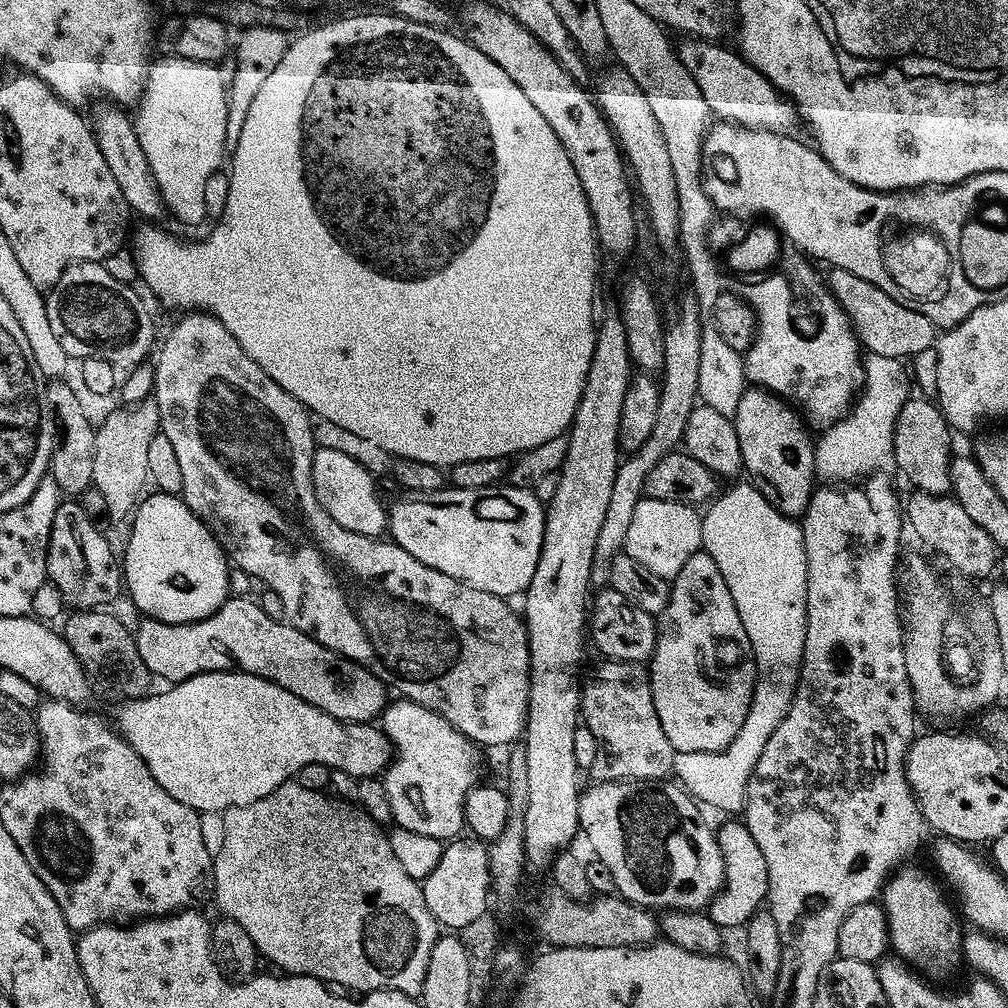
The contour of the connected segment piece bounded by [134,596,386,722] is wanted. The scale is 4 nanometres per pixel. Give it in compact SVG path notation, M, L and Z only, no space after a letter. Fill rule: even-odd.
M232 596L225 600L217 612L204 620L196 620L193 624L167 624L151 618L144 618L141 621L141 624L135 625L134 628L138 654L142 654L142 662L146 662L148 671L153 677L160 679L161 676L162 679L168 680L164 682L179 682L203 672L226 672L235 665L239 671L249 672L273 680L275 684L281 684L286 690L290 690L290 694L298 694L298 698L310 702L310 706L318 706L318 710L339 720L372 722L386 707L386 699L384 700L386 685L370 669L355 664L353 660L348 660L340 653L332 652L326 646L314 642L314 638L302 634L302 630L298 630L293 624L273 620L263 613L255 599Z

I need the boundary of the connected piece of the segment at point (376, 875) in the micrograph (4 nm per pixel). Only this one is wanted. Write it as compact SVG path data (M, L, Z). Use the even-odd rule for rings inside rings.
M289 782L278 786L266 798L258 798L258 802L250 802L246 806L230 808L223 813L226 822L226 839L222 842L222 850L214 858L212 866L212 883L214 885L214 901L221 908L223 915L238 922L250 934L259 955L265 961L272 961L284 968L285 973L294 976L315 976L329 986L341 984L341 989L351 990L356 994L377 992L380 988L389 988L405 992L407 996L416 998L424 991L426 970L430 966L430 954L438 939L438 925L434 914L426 906L424 889L421 881L415 880L402 868L391 849L389 833L379 828L355 803L341 800L327 791L315 792L297 782Z

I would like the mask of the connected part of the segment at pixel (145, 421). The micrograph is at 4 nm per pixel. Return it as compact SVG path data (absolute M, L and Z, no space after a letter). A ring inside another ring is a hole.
M147 400L141 404L133 406L124 406L112 411L102 424L95 429L95 452L93 460L93 487L102 494L108 508L108 517L111 521L125 520L133 513L141 494L143 493L142 486L148 480L149 463L147 461L147 447L150 446L150 441L154 438L154 434L160 429L160 415L153 401Z

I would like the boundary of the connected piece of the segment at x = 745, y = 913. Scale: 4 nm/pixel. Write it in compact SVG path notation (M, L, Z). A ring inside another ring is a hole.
M728 818L721 828L715 829L716 841L724 859L724 886L716 893L706 911L721 930L739 929L748 923L768 898L768 871L766 858L758 850L758 842L750 835L750 830L736 818Z

